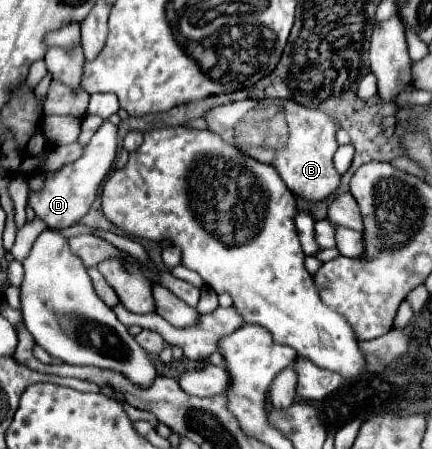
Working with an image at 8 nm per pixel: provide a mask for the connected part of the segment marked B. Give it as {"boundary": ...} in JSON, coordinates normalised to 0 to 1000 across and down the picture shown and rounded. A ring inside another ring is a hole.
{"boundary":[[[641,223],[641,232],[650,232],[650,241],[660,245],[669,276],[669,321],[646,334],[623,334],[623,352],[632,352],[627,365],[683,437],[706,441],[711,450],[743,450],[780,423],[789,401],[789,392],[771,374],[771,343],[780,334],[775,303],[785,276],[766,254],[729,236],[697,236],[669,223]]]}

